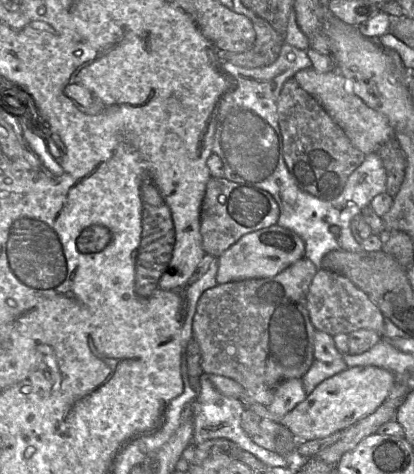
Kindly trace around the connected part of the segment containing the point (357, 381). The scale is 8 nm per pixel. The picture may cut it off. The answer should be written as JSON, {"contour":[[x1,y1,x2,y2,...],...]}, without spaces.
{"contour":[[355,366,325,379,282,417,271,413,266,406,256,402,249,394,239,398,248,409,264,419,271,420,291,430,297,441,319,439,342,431,373,413,387,398,396,381,391,371,375,366]]}

